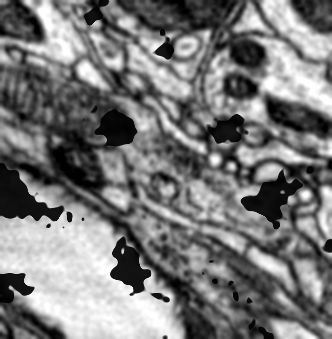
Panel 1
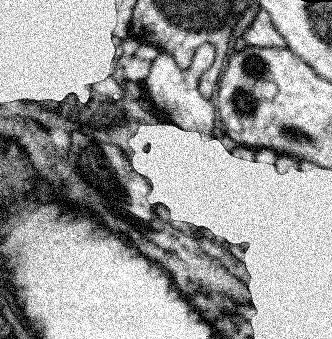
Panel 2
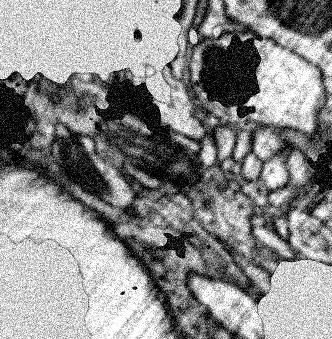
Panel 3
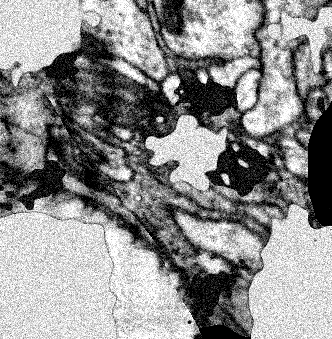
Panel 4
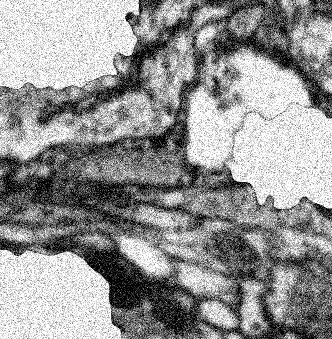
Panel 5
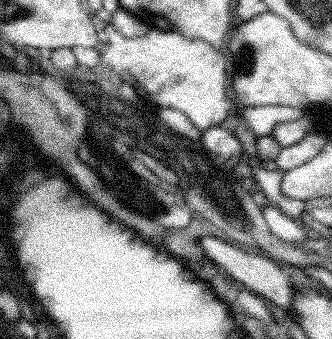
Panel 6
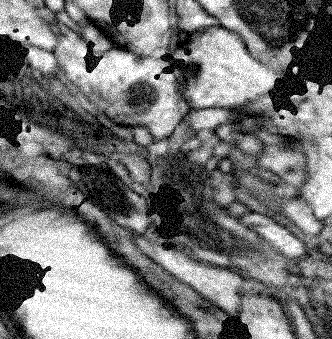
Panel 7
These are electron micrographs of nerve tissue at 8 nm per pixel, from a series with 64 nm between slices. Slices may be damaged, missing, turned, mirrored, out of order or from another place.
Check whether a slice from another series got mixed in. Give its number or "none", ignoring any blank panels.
5

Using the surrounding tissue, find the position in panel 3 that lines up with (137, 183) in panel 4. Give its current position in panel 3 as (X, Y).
(153, 225)

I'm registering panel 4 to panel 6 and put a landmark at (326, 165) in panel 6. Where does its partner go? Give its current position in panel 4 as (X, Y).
(271, 98)

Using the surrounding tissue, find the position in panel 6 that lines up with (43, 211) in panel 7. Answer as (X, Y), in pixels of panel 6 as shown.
(74, 210)

